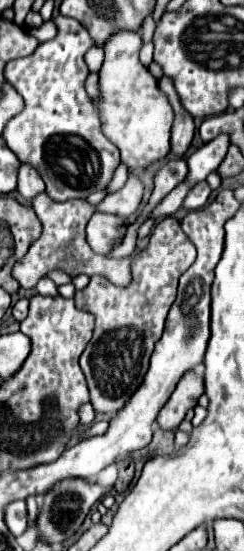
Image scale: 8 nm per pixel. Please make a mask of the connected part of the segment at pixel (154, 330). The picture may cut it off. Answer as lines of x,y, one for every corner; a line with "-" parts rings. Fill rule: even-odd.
167,216
153,228
147,248
133,260
131,286
119,288
103,276
91,276
89,286
75,292
77,308
95,316
93,338
81,354
81,370
87,378
95,412
117,414
141,386
153,346
161,338
167,312
175,302
177,282
193,262
195,246
187,240
179,222

